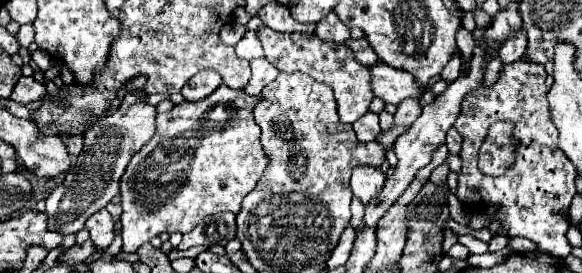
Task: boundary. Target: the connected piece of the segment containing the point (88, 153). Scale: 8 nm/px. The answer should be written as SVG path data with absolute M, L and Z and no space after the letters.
M140 90L134 94L126 94L118 110L100 118L100 122L84 134L86 140L84 150L76 158L72 170L64 176L64 182L60 186L62 194L56 196L56 188L54 188L54 192L46 198L46 214L48 214L50 230L60 232L62 236L78 234L84 228L84 222L96 210L104 208L120 192L120 178L128 162L154 136L156 106L144 104L142 96L144 92Z

